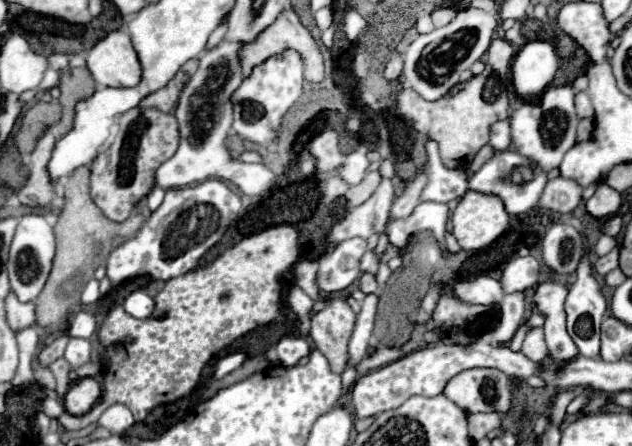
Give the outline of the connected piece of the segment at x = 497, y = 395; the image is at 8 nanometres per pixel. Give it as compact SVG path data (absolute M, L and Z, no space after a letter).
M475 367L475 369L467 369L467 371L461 371L459 375L455 375L447 383L445 395L467 413L491 413L491 411L495 411L499 415L505 415L511 409L513 385L511 385L509 377L499 369Z

